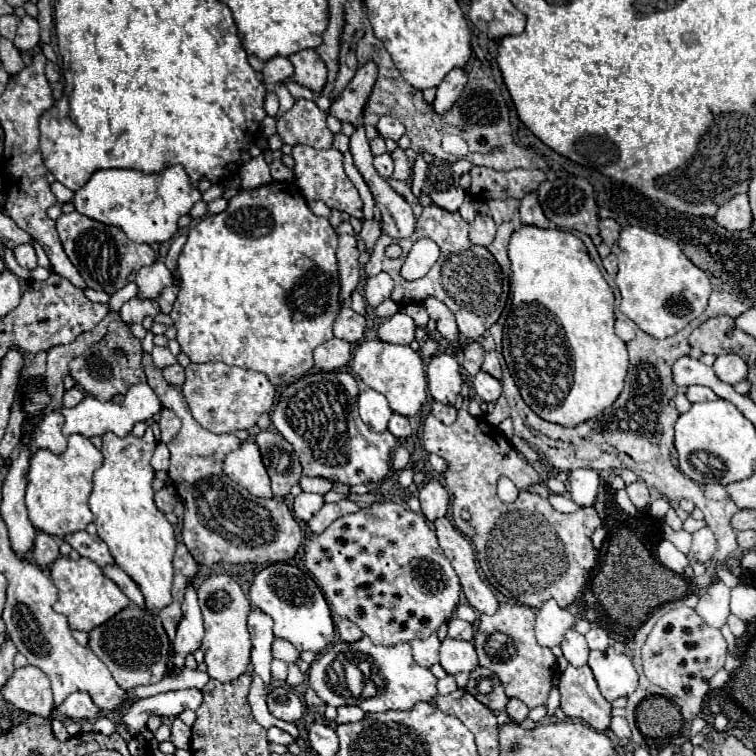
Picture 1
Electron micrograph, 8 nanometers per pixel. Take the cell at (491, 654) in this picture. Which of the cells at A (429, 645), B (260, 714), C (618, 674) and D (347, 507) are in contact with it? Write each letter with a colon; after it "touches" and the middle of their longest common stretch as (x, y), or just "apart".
A: apart
B: apart
C: apart
D: apart

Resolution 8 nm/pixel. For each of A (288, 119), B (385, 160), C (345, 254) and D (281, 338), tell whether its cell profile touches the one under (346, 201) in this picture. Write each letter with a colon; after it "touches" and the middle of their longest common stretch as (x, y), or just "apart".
A: touches (312, 146)
B: apart
C: apart
D: touches (300, 191)

